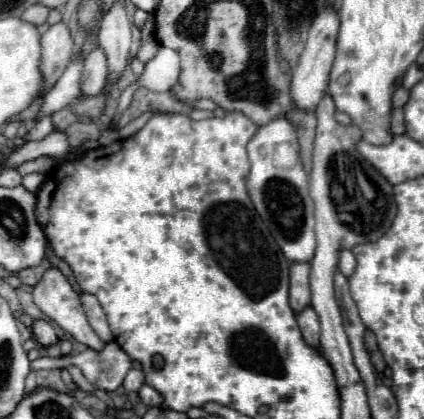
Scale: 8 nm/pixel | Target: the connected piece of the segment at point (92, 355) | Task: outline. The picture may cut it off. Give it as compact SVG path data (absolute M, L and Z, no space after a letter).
M112 341L106 343L102 351L84 349L76 355L40 357L30 363L32 369L64 369L70 365L76 365L96 389L110 393L122 385L128 369L132 367L132 359L116 341Z

